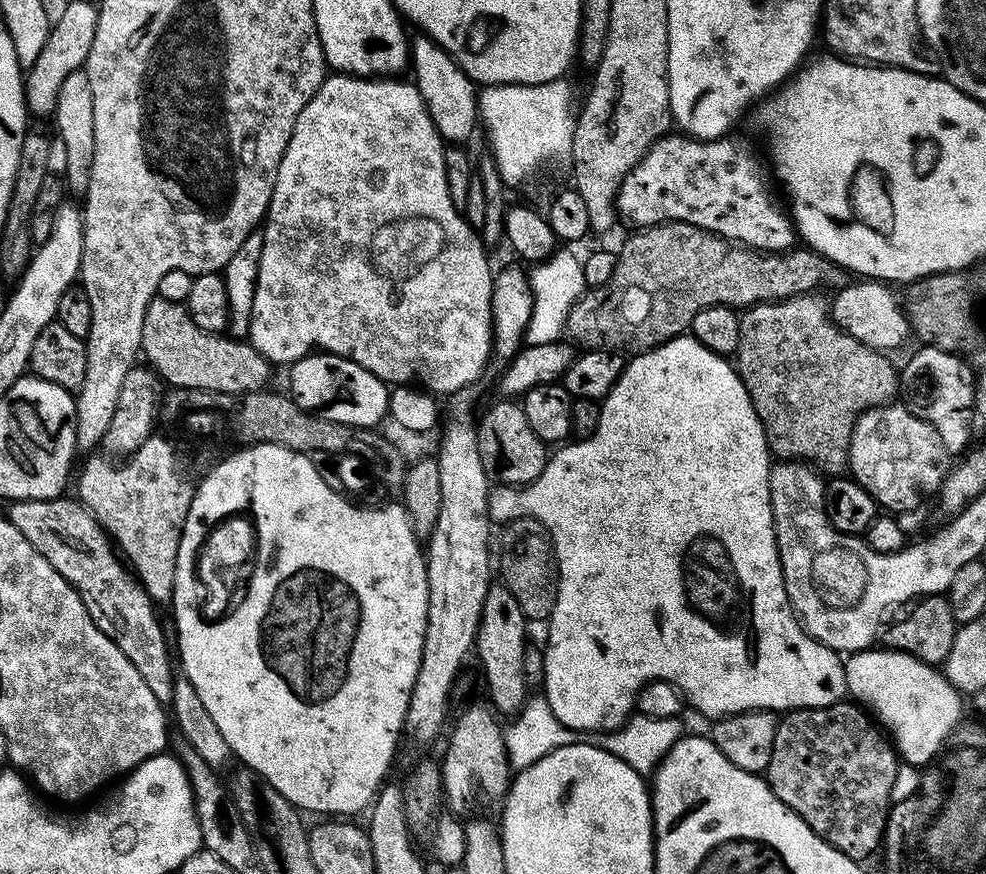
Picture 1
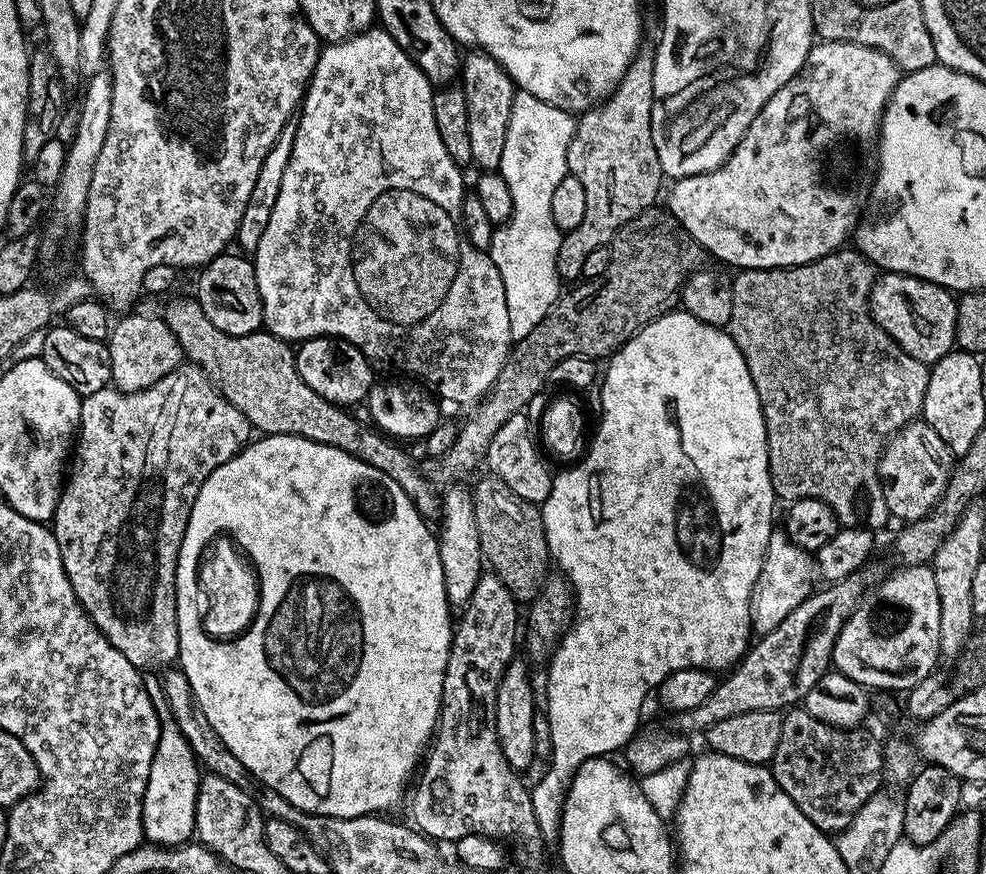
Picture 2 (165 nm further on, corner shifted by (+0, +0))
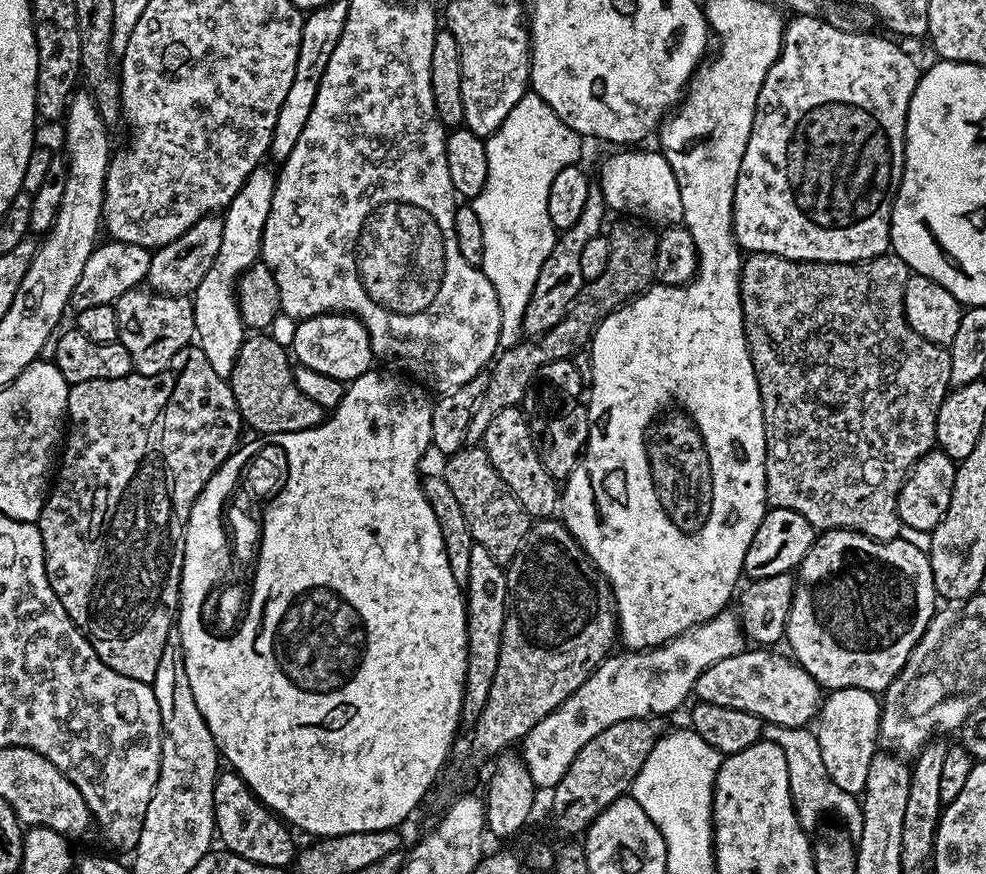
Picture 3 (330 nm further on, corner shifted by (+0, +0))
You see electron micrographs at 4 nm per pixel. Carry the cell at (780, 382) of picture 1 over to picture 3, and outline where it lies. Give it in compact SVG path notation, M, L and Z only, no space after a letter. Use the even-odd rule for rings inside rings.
M753 252L740 265L740 301L744 315L744 333L748 353L760 391L766 438L766 494L771 507L794 510L818 530L861 532L872 540L895 540L902 525L896 509L896 499L904 479L916 461L933 451L936 443L938 410L950 391L950 354L943 344L935 344L910 326L904 313L904 287L910 269L894 254L859 260L856 264L827 264L817 260L787 260L769 252Z

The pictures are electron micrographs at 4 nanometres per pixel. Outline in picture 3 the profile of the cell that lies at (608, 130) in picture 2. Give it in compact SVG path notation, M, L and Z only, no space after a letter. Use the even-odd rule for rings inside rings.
M599 190L589 191L586 207L574 226L563 229L559 233L555 246L546 254L546 262L542 262L542 270L538 270L538 282L534 282L534 294L526 306L524 315L524 332L529 337L539 338L550 331L558 322L564 320L564 315L571 308L576 295L584 288L586 281L582 278L581 255L590 238L601 235L604 224L606 205L603 194Z

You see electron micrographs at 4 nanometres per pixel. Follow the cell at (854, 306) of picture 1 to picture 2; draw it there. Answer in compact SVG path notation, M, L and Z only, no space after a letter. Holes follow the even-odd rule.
M901 272L877 275L868 299L868 309L878 326L894 338L894 342L910 358L925 362L941 360L956 344L956 306L958 300L949 289L917 276Z

